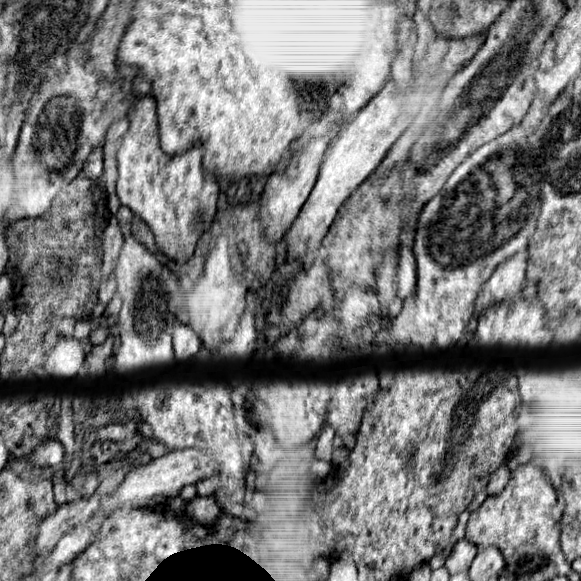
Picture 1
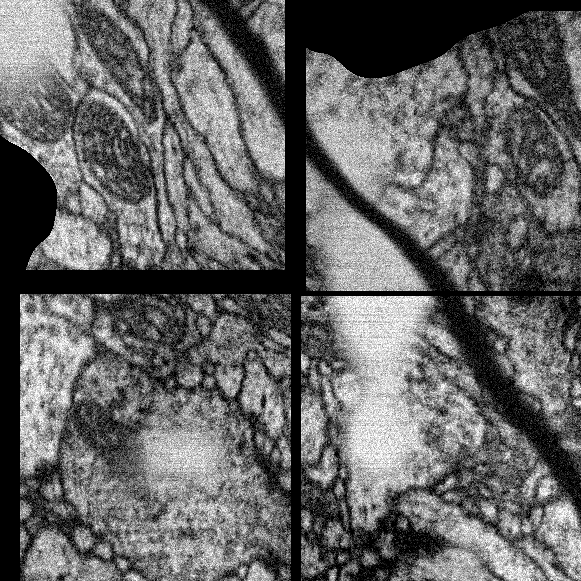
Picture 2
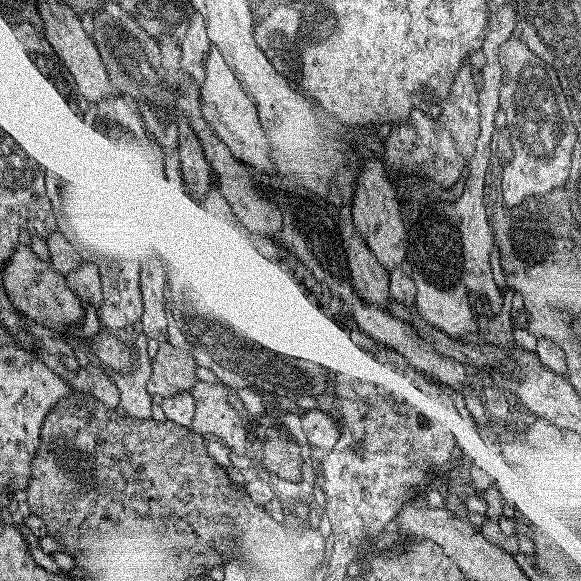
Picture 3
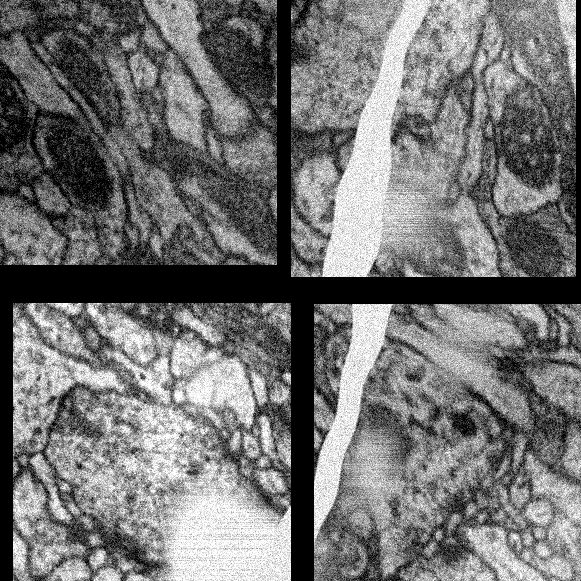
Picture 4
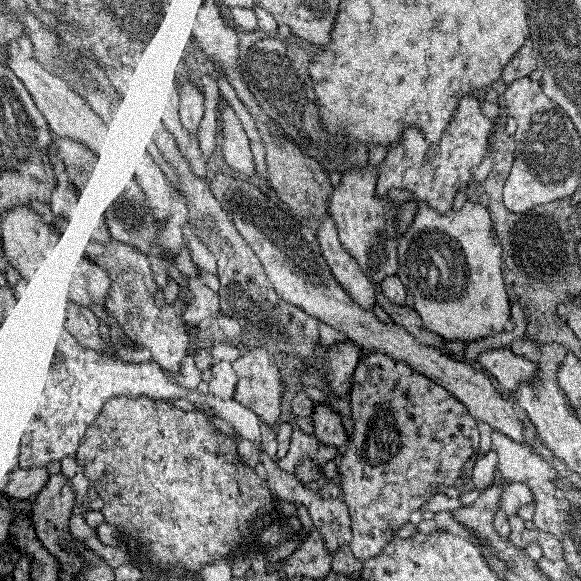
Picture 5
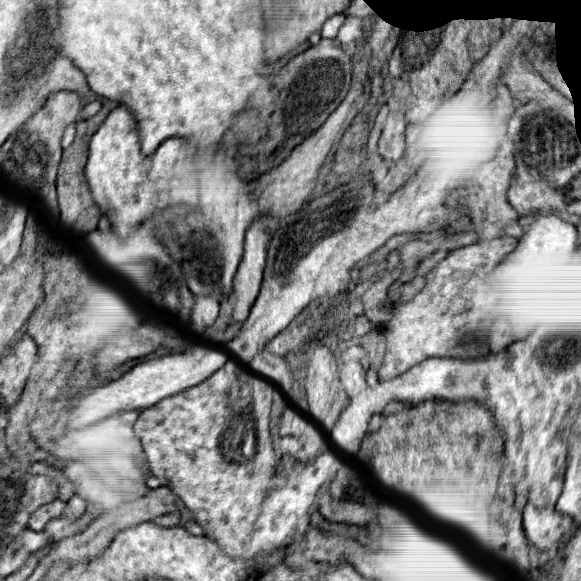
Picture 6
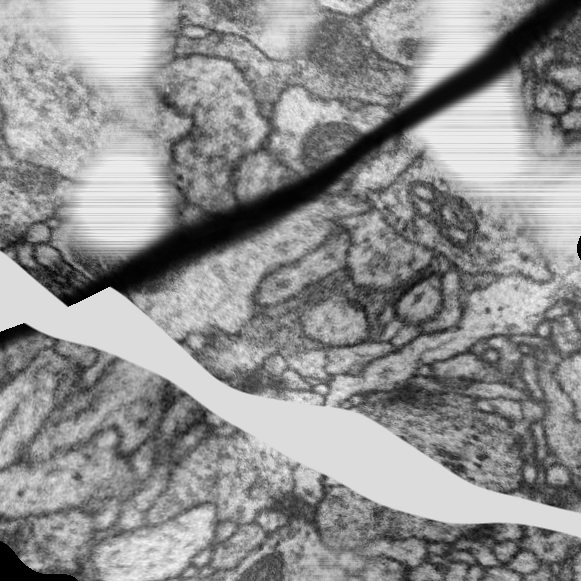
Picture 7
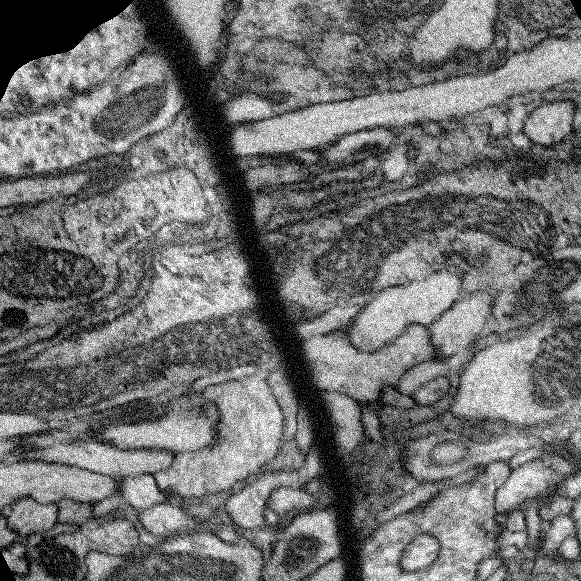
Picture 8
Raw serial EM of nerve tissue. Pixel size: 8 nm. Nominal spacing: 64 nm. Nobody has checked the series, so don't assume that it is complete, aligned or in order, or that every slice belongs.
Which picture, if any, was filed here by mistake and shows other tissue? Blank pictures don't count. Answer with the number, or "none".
8

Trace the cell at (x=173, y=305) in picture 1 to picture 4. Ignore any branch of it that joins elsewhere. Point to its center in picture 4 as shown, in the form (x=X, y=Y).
(x=446, y=250)

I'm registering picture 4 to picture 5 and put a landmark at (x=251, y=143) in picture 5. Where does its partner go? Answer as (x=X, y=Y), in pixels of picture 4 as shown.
(x=201, y=111)

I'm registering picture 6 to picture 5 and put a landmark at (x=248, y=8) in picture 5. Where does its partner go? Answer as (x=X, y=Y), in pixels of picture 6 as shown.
(x=346, y=17)

